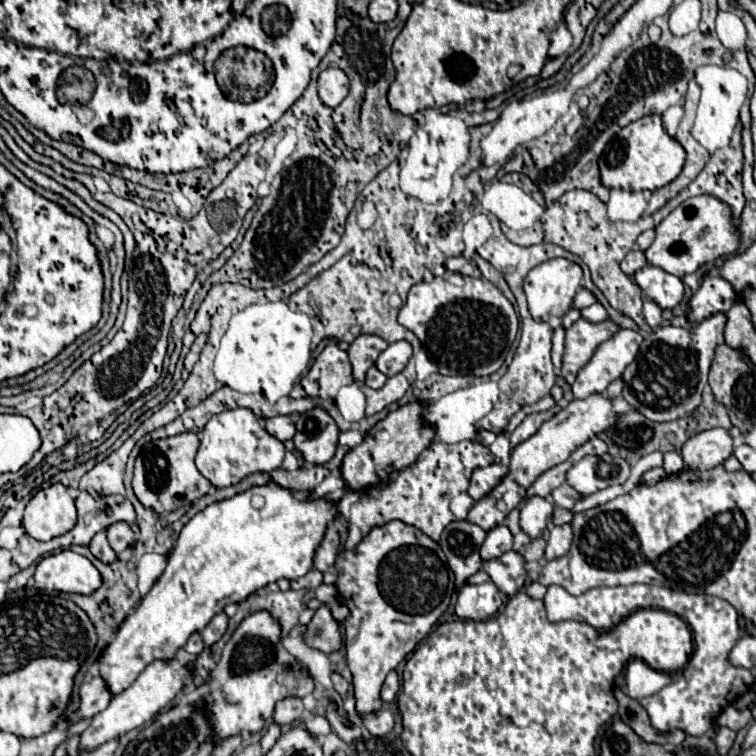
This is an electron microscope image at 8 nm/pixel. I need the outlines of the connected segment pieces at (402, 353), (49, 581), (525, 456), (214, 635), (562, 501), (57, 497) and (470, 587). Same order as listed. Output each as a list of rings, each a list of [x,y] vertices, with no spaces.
[[[401,340],[401,342],[393,342],[387,346],[387,350],[383,350],[375,362],[375,366],[379,368],[379,372],[383,372],[385,376],[395,376],[397,372],[401,372],[405,368],[405,364],[411,358],[411,344]]]
[[[63,550],[51,554],[37,564],[35,588],[39,590],[59,590],[73,594],[93,594],[103,578],[99,570],[81,554]]]
[[[595,394],[585,400],[573,400],[567,408],[563,408],[559,414],[555,414],[551,420],[547,420],[529,440],[521,442],[511,452],[511,472],[497,484],[487,496],[477,500],[473,508],[469,510],[467,520],[481,526],[483,530],[491,530],[499,524],[503,524],[505,516],[519,506],[519,502],[525,498],[527,488],[549,468],[565,462],[575,448],[591,440],[595,434],[603,432],[611,424],[615,424],[617,416],[611,412],[611,400],[605,398],[605,394]]]
[[[217,614],[217,616],[201,630],[201,638],[203,638],[205,646],[211,646],[211,644],[215,644],[217,640],[221,640],[221,636],[223,636],[225,630],[227,630],[227,622],[229,622],[229,618],[227,618],[225,614]]]
[[[561,484],[561,486],[555,488],[555,492],[553,492],[553,500],[555,500],[555,504],[557,504],[559,508],[571,510],[573,504],[579,500],[579,492],[575,492],[575,488],[569,486],[569,484]]]
[[[63,484],[39,490],[25,508],[23,528],[35,540],[47,542],[69,532],[77,522],[75,502]]]
[[[467,584],[457,596],[455,614],[465,620],[485,620],[491,618],[501,604],[503,596],[495,588],[495,584]]]

